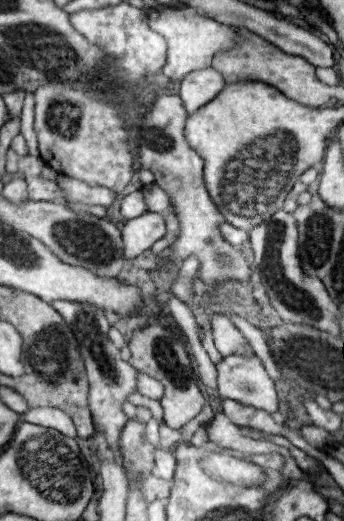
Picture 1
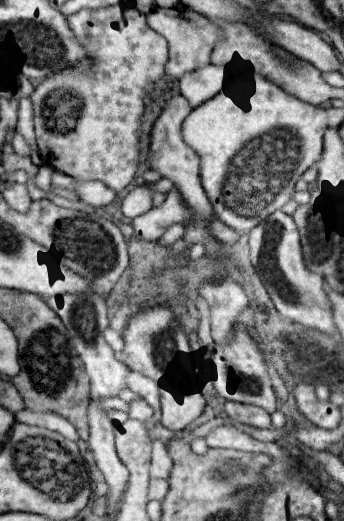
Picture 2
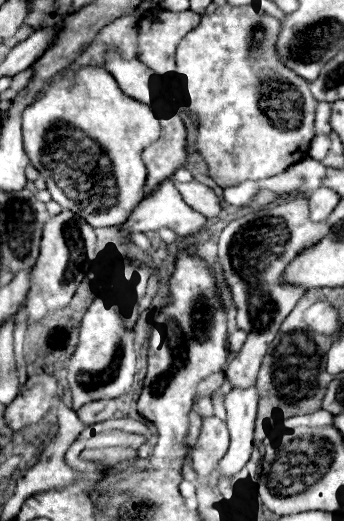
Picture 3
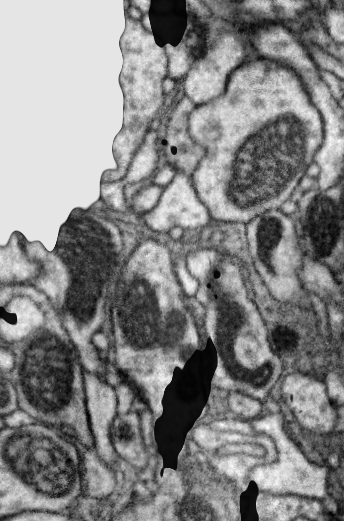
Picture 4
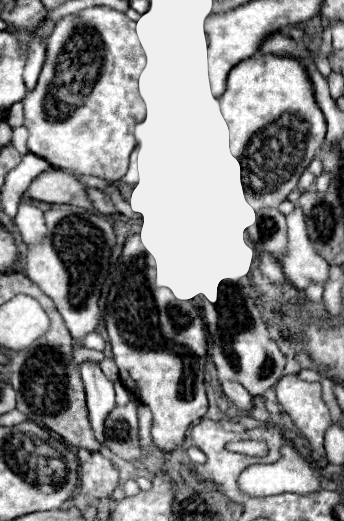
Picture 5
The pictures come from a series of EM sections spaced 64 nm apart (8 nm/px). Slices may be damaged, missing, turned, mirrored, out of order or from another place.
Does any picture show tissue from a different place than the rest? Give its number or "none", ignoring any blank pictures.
none

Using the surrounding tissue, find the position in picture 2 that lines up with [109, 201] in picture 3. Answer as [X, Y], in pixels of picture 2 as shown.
[234, 201]

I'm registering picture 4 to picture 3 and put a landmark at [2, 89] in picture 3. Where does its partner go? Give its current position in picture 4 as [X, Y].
[341, 89]

